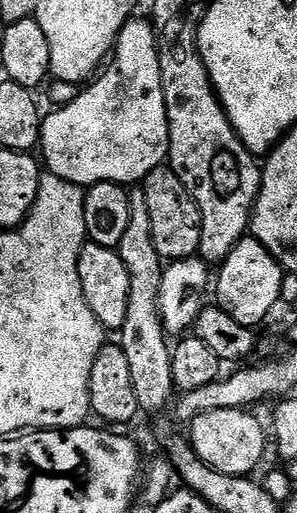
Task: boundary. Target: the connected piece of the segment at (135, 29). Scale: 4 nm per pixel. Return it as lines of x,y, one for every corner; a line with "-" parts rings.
131,17
130,21
122,25
122,31
114,43
112,57
105,69
89,85
79,89
74,100
51,109
51,114
47,113
43,117
40,158
45,169
60,180
68,180
83,188
101,182
119,182
121,186
129,187
131,184
141,183
149,176
151,170
160,164
158,150
154,147
158,142
158,126
160,130
160,110
159,107
157,110
156,107
150,106
150,86
158,88
162,84
158,35
154,33
154,27
147,19
145,22
138,17

